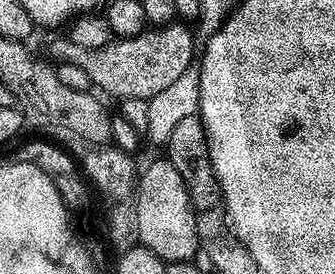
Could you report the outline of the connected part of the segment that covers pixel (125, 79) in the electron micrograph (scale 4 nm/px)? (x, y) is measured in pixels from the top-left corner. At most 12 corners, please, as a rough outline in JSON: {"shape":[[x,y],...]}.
{"shape":[[188,24],[146,27],[71,59],[91,86],[148,102],[194,64]]}

